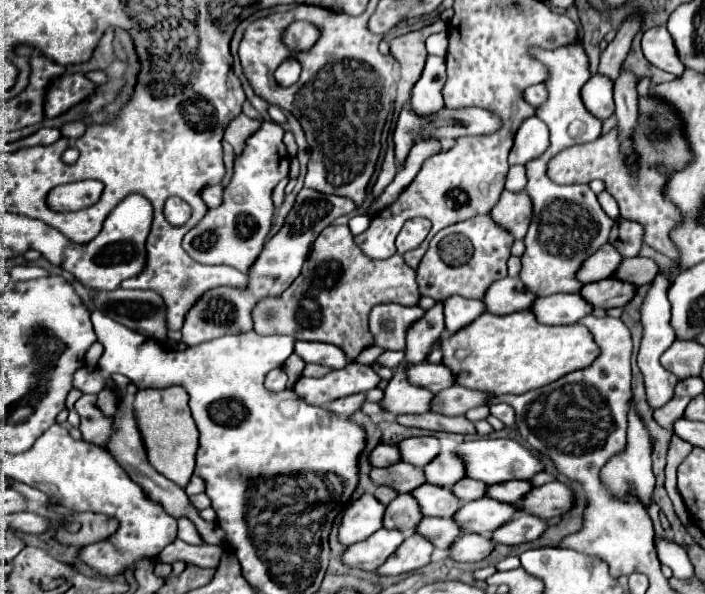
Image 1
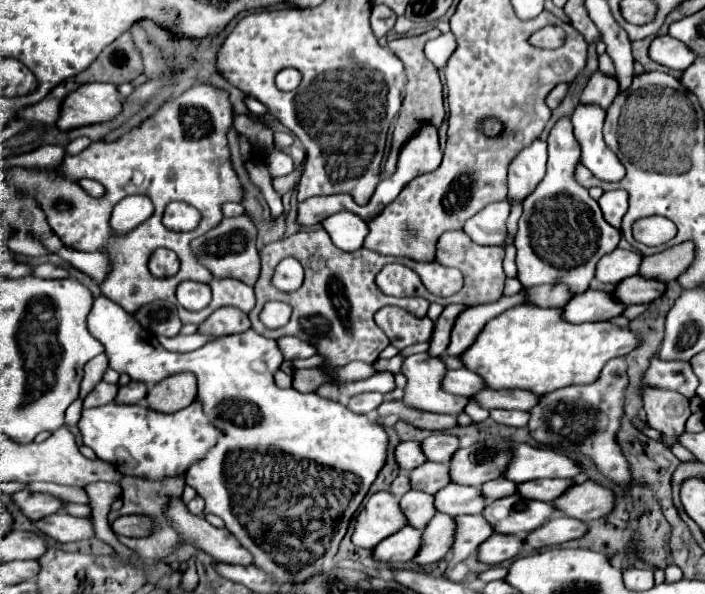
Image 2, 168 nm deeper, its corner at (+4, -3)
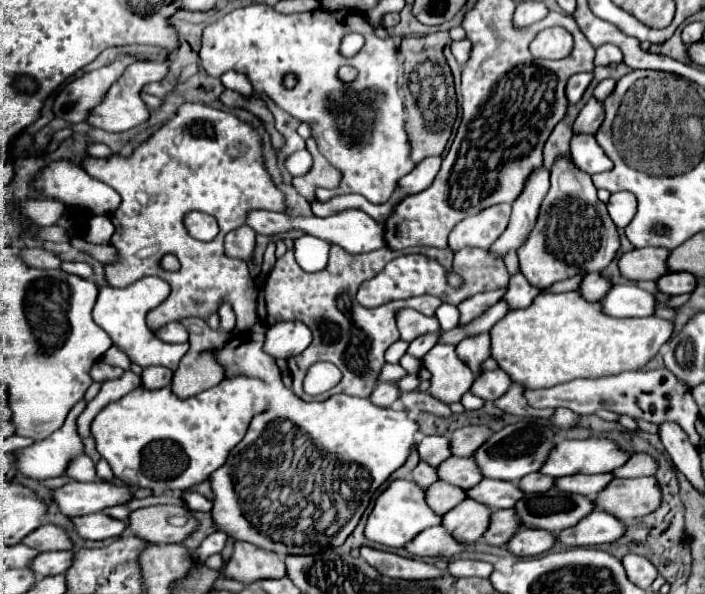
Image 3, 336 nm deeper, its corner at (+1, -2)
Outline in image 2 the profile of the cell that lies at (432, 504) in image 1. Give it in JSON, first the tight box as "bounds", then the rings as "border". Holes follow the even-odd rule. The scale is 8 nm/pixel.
{"bounds":[436,484,488,516],"border":[[[448,484],[440,492],[436,492],[436,510],[448,516],[460,514],[482,514],[488,498],[480,492],[480,488]]]}

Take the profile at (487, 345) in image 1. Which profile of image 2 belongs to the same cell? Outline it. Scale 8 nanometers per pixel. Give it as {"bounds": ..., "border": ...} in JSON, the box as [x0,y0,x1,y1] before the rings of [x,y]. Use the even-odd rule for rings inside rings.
{"bounds":[462,304,640,394],"border":[[[520,304],[490,320],[478,340],[462,354],[462,360],[466,368],[480,374],[490,388],[524,388],[536,394],[548,394],[564,386],[594,382],[608,360],[630,354],[638,344],[640,336],[630,328],[620,328],[612,322],[572,324],[562,318],[562,308],[532,308],[532,304]]]}

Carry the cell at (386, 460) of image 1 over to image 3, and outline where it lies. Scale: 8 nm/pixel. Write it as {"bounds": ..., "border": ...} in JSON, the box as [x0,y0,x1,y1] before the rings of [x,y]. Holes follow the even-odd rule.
{"bounds":[417,437,451,467],"border":[[[423,437],[423,441],[417,445],[419,459],[429,463],[431,467],[437,467],[441,461],[451,457],[449,451],[449,439],[447,437]]]}

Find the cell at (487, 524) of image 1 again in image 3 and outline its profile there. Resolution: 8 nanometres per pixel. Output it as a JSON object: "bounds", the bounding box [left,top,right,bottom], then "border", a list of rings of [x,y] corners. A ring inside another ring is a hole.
{"bounds":[513,489,593,533],"border":[[[549,489],[545,493],[523,495],[513,509],[521,527],[557,533],[579,523],[579,519],[593,509],[593,503],[581,495],[567,495]]]}

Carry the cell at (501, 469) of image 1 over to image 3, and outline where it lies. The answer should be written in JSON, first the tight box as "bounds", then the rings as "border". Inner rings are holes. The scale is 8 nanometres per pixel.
{"bounds":[539,439,629,477],"border":[[[609,439],[559,441],[549,451],[547,461],[539,469],[539,473],[551,477],[563,477],[573,473],[609,473],[621,467],[627,459],[629,453],[621,451]]]}

